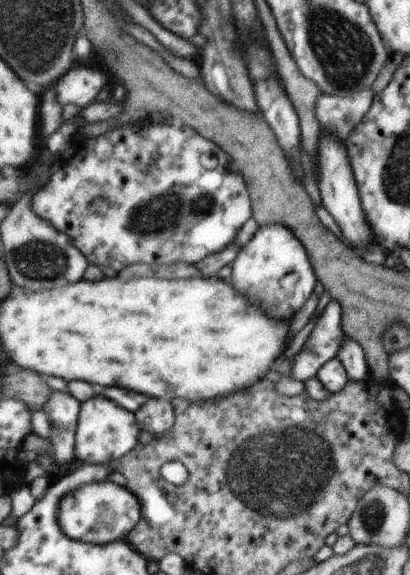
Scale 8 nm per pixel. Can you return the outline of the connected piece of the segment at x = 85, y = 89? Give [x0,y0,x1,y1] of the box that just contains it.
[58,66,108,108]

